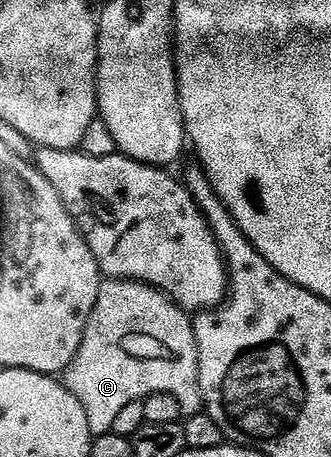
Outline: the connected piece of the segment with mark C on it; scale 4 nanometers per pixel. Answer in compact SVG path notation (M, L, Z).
M103 280L96 307L86 324L80 351L64 374L68 391L76 395L95 438L107 436L116 415L128 403L157 393L176 395L183 414L201 414L198 348L191 314L166 294L141 281Z

